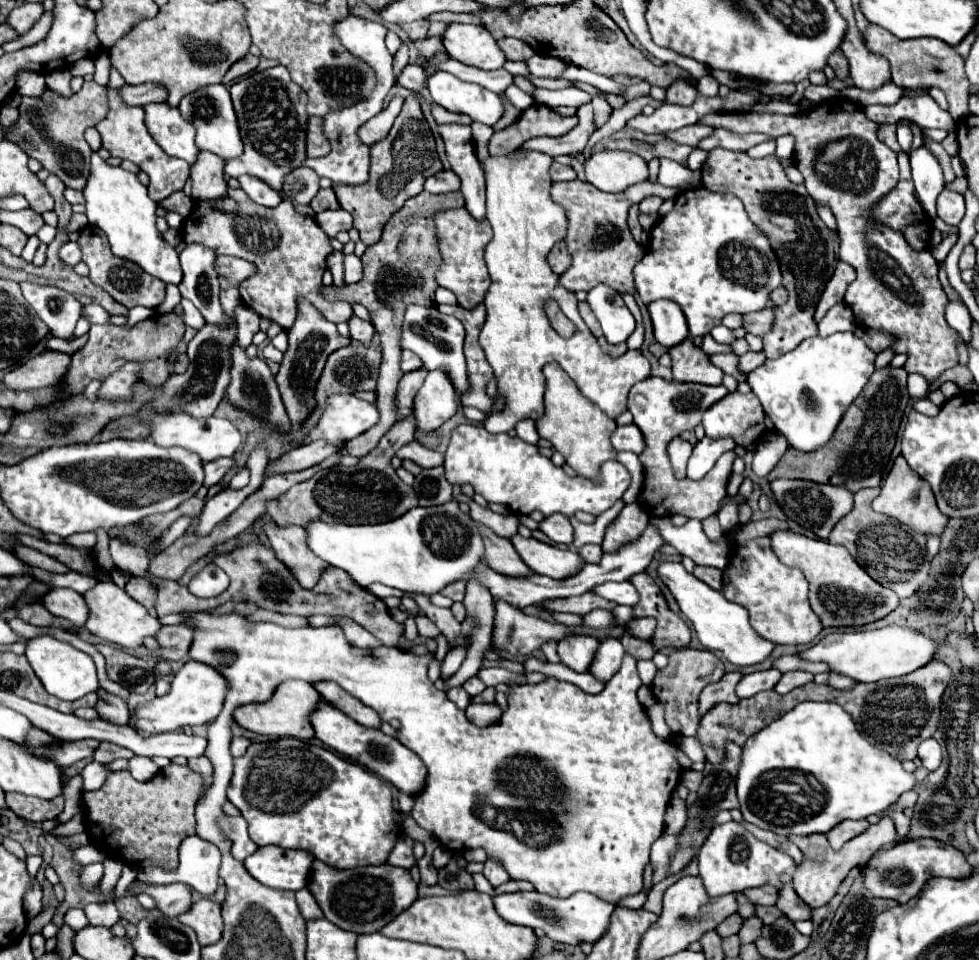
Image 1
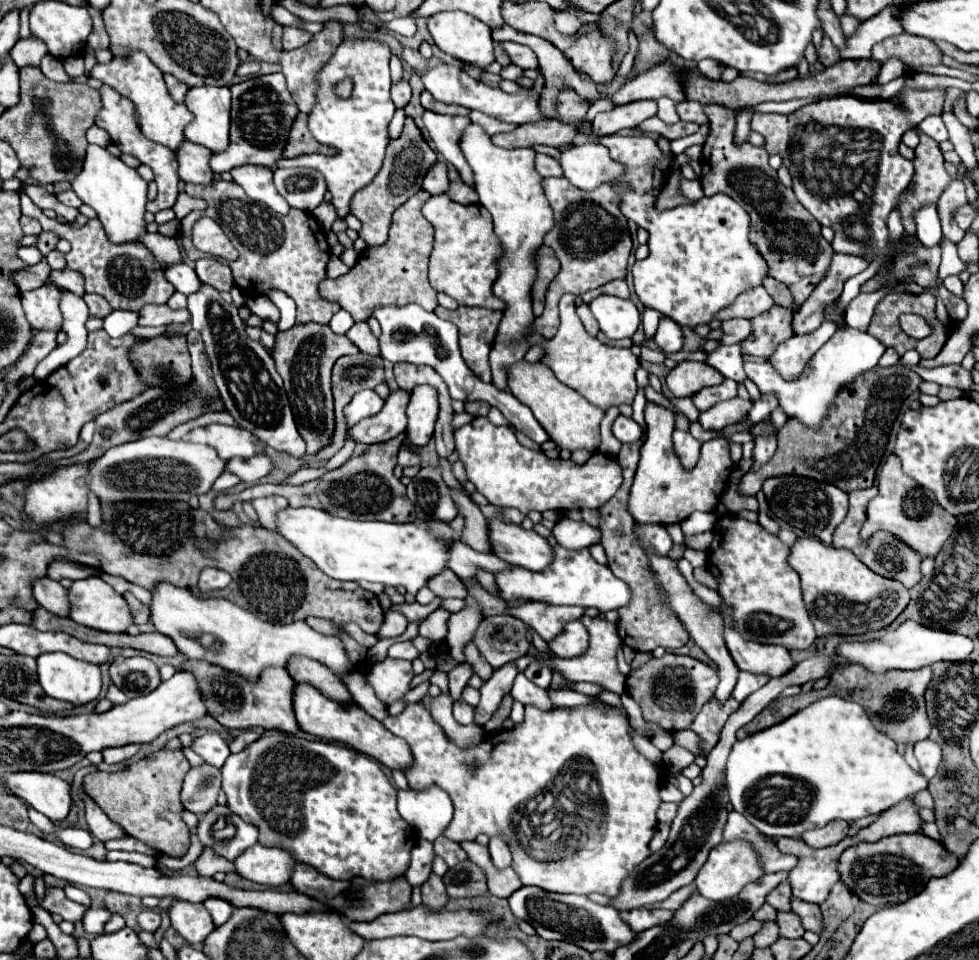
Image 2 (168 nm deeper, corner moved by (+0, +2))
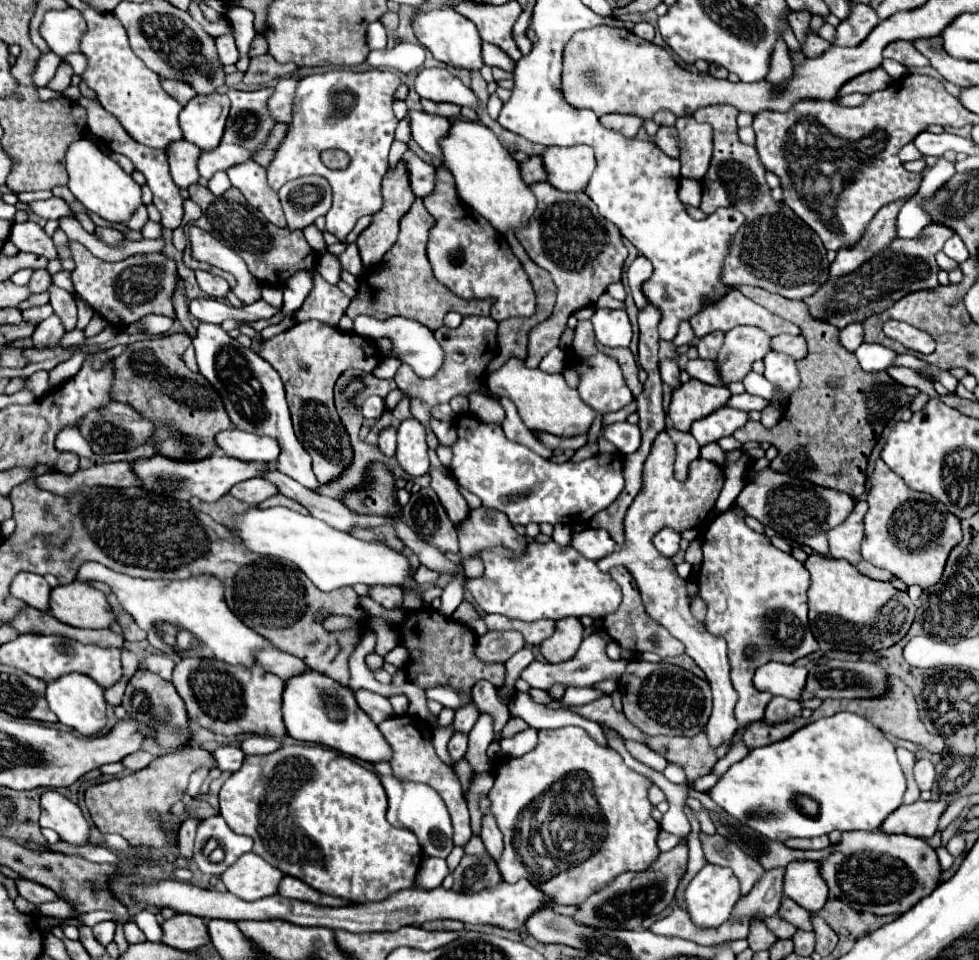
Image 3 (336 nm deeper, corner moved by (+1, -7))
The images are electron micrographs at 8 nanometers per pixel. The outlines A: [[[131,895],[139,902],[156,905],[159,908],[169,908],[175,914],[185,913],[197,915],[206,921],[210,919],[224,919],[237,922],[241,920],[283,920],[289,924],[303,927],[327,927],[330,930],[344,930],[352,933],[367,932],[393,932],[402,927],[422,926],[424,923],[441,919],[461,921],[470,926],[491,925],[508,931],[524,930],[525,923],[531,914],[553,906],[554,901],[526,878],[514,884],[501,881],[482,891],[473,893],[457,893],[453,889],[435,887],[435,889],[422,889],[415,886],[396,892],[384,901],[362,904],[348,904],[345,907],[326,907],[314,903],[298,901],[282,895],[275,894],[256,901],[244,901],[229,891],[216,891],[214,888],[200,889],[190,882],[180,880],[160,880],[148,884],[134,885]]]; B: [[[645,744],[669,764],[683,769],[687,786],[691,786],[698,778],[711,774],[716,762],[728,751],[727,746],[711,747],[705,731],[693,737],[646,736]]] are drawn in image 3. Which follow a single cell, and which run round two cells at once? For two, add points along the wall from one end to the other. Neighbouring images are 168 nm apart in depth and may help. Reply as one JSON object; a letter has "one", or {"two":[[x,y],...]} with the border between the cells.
{"A":"one","B":"one"}

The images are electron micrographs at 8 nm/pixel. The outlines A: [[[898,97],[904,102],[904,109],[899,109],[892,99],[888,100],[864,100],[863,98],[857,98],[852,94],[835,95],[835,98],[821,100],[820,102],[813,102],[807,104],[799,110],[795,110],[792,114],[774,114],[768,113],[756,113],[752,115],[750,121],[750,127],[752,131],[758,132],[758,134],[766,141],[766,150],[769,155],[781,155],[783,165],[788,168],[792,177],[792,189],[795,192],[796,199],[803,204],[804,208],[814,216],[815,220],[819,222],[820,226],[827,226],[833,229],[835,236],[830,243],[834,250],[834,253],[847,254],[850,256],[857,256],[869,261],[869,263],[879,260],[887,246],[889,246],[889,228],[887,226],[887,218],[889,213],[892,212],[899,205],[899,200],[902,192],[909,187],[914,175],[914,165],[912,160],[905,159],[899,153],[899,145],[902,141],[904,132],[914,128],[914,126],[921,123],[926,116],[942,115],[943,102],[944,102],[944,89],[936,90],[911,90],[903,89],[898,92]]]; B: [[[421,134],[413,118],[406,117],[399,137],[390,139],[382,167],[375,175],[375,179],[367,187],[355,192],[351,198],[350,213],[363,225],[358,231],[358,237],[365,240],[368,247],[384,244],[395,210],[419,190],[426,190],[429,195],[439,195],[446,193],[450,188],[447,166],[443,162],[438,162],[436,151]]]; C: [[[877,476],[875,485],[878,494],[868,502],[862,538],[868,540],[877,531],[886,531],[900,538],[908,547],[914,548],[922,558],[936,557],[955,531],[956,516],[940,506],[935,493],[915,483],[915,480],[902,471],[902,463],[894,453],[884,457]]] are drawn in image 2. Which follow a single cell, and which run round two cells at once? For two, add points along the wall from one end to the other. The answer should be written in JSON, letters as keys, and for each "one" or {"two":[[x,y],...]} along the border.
{"A":"one","B":{"two":[[437,160],[424,175],[422,188]]},"C":"one"}

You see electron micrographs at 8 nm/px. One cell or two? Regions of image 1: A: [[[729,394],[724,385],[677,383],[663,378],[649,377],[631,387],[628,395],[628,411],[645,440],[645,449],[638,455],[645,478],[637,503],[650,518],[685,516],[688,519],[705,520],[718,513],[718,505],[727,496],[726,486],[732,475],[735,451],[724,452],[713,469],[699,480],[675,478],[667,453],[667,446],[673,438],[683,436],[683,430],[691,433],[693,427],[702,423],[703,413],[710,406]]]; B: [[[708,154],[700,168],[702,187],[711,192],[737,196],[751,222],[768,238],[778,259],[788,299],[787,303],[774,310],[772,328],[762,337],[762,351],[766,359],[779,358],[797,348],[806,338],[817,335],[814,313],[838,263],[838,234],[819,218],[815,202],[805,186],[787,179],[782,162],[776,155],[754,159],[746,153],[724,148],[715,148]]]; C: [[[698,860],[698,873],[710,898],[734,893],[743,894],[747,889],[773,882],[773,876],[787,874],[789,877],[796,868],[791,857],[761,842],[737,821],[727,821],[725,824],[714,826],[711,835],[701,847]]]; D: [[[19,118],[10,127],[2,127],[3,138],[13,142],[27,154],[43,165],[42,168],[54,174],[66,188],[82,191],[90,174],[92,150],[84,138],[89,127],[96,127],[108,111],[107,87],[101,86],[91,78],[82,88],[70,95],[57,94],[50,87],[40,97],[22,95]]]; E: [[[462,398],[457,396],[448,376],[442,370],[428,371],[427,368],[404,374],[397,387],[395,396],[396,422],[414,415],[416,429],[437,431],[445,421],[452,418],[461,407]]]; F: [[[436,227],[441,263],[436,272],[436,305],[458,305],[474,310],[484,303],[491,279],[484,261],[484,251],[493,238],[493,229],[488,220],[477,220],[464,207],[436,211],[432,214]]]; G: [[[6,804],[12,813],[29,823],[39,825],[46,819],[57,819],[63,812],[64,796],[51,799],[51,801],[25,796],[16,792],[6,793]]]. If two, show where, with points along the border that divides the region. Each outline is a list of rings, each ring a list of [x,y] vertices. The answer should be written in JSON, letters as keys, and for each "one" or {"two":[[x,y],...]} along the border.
{"A":"one","B":"one","C":"one","D":"one","E":{"two":[[428,371],[413,398],[413,414]]},"F":{"two":[[438,287],[441,286],[448,289],[455,296],[458,304]]},"G":"one"}

